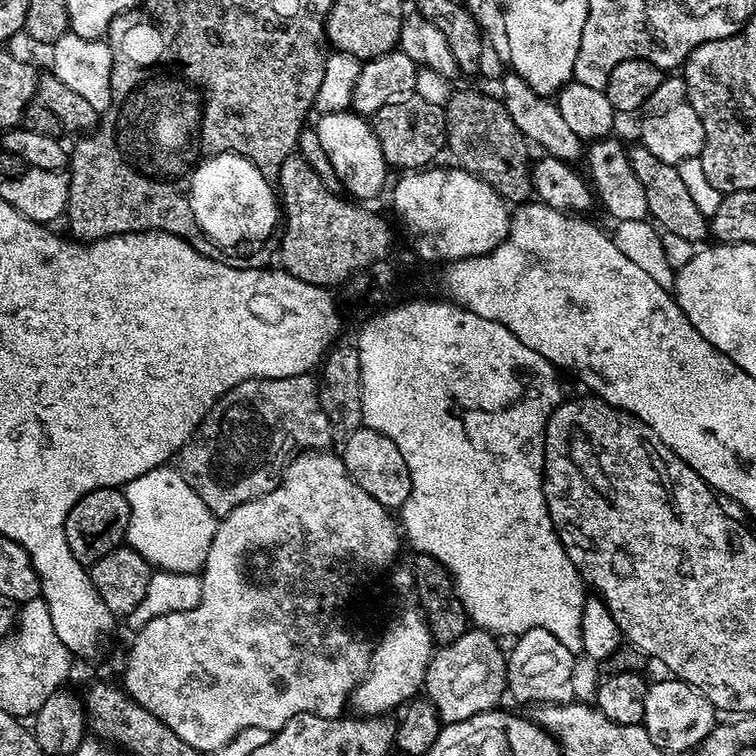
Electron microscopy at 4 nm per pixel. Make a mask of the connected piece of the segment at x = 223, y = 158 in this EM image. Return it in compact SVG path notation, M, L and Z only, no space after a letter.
M223 152L197 164L189 179L188 204L201 233L225 250L236 248L244 242L266 239L280 222L280 202L275 187L249 159L233 152Z

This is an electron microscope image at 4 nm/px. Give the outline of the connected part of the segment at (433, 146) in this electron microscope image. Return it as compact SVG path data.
M411 94L403 100L382 106L370 117L372 130L382 146L385 162L393 169L423 170L433 163L432 160L446 148L448 124L444 121L444 109L432 100L423 100L419 94Z

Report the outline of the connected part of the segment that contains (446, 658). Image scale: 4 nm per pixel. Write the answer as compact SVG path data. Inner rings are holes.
M469 628L463 636L450 644L441 645L432 655L427 666L427 678L424 680L424 692L431 701L443 725L457 724L472 718L474 714L493 711L501 698L505 697L508 685L507 655L501 650L497 637L484 629Z

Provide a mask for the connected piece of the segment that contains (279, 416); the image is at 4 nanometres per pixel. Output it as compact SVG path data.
M311 375L307 376L291 376L290 378L262 378L261 380L247 380L238 386L234 386L227 394L222 396L218 403L208 411L206 418L202 418L202 422L196 428L184 447L178 453L178 470L182 474L182 478L191 486L193 490L202 498L202 502L206 502L206 506L217 517L223 518L232 512L238 506L242 506L246 502L250 502L254 498L262 498L262 494L270 494L270 490L274 490L280 483L280 477L289 460L293 459L294 453L314 452L317 450L328 450L333 447L334 433L330 422L326 418L326 414L322 410L322 402L320 401L320 390L317 381Z

